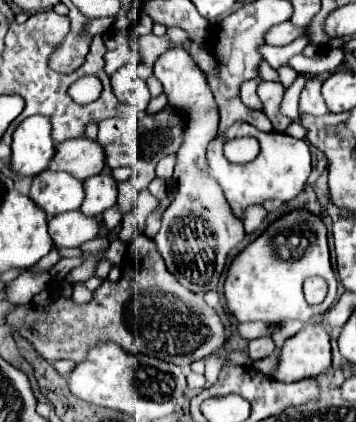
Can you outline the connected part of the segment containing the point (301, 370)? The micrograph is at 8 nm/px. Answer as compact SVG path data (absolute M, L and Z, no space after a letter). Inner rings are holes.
M307 323L297 335L289 337L283 347L279 347L279 361L273 369L275 381L299 381L303 377L317 377L331 365L331 345L329 333L319 323Z

